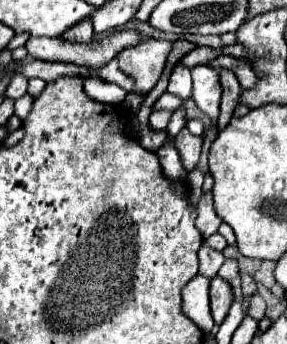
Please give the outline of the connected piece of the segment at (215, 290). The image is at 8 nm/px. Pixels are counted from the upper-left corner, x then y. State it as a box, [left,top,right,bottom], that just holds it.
[210,277,232,323]

